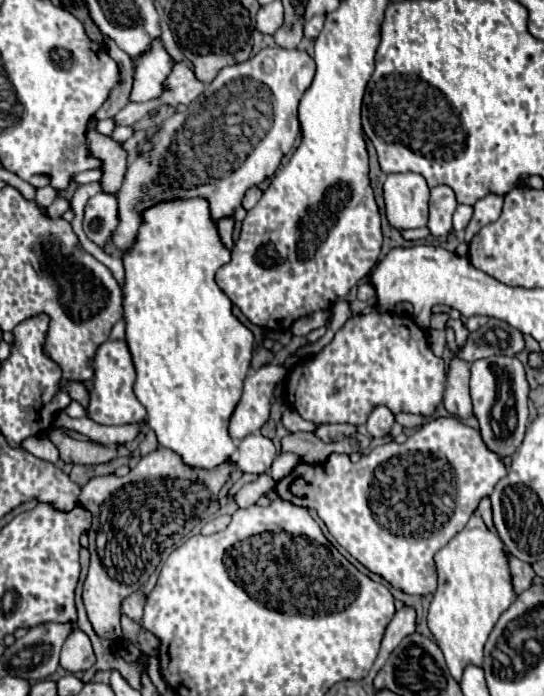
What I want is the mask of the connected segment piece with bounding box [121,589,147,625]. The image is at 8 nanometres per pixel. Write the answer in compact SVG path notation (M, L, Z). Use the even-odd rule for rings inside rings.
M139 589L137 593L129 595L129 597L125 599L125 603L121 603L121 613L141 625L141 615L143 615L145 601L147 601L147 597L145 597L145 593Z

